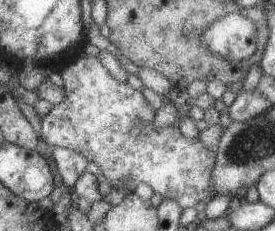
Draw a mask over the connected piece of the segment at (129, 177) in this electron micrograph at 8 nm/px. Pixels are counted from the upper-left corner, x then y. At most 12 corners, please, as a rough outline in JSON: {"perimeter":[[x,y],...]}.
{"perimeter":[[93,55],[61,71],[41,118],[126,195],[138,183],[184,209],[213,197],[215,153],[152,122],[142,92]]}

